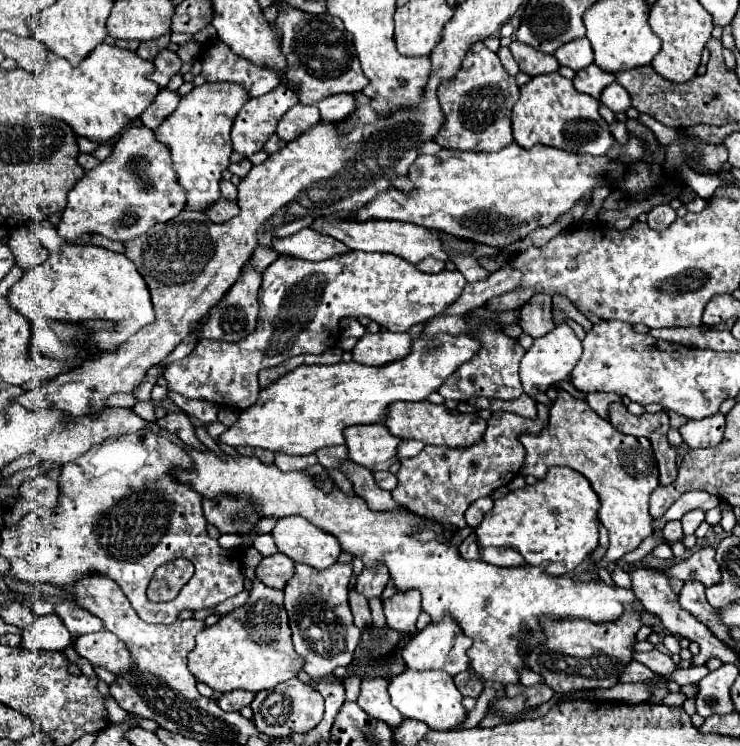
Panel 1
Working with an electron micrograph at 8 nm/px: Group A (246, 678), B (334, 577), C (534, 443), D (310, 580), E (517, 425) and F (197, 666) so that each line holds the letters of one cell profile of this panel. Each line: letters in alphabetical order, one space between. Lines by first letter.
A F
B D
C
E

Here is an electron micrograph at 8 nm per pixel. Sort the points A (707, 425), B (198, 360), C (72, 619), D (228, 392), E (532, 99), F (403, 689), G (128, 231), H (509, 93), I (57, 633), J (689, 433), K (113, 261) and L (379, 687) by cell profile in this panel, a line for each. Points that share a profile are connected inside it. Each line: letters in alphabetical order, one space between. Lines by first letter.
A J
B D
C
E
F
G
H
I
K
L

